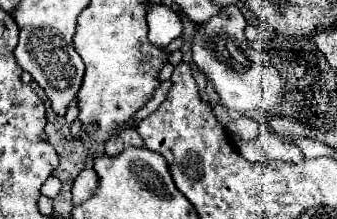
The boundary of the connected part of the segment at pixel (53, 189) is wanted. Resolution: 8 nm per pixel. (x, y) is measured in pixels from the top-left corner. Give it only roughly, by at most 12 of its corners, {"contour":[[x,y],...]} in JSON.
{"contour":[[57,177],[47,179],[41,193],[55,199],[61,191],[61,181]]}

